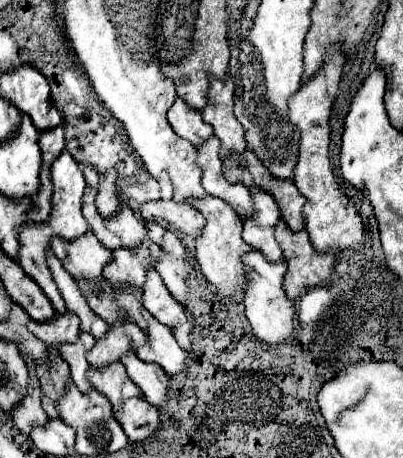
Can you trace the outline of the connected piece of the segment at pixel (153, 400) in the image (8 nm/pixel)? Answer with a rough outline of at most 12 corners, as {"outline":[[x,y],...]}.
{"outline":[[133,349],[123,355],[129,379],[155,407],[167,399],[167,373],[139,361]]}

